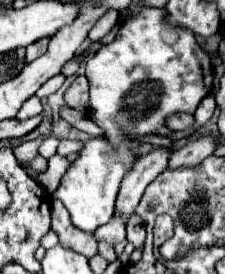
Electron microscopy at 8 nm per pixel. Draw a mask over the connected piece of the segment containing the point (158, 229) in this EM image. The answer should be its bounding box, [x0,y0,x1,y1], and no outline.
[155,215,173,235]

